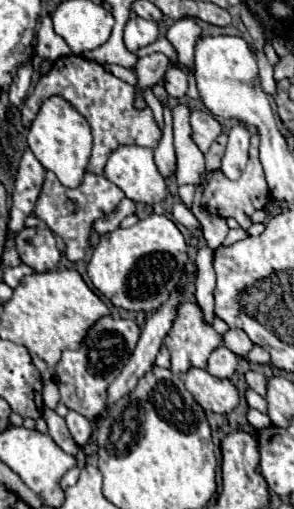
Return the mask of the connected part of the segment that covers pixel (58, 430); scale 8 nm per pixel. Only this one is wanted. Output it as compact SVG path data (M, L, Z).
M45 408L43 418L45 418L47 426L49 426L49 436L55 440L55 444L57 444L59 448L63 448L65 452L69 452L69 454L75 456L75 454L77 454L77 444L75 444L75 440L71 438L65 420L63 420L55 410L51 410L51 408Z

